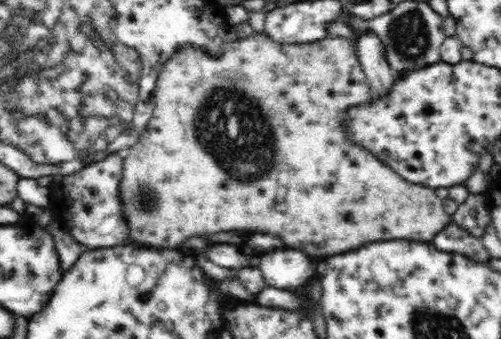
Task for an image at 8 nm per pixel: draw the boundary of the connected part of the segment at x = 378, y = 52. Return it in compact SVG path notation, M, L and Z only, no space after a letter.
M371 30L357 36L356 55L374 96L385 96L397 78L385 56L383 41Z

